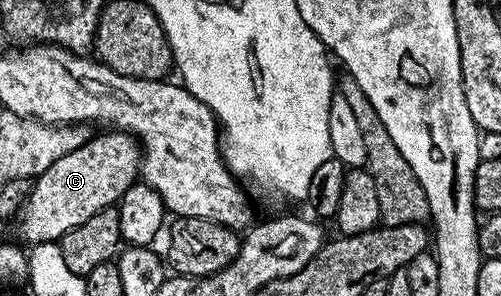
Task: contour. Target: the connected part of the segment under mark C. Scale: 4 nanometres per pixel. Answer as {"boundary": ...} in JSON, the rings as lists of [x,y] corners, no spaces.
{"boundary":[[[115,128],[109,134],[97,133],[62,160],[54,160],[46,172],[32,183],[32,191],[18,215],[20,234],[28,244],[59,243],[60,237],[78,224],[86,224],[94,212],[116,206],[120,197],[137,181],[142,161],[142,147],[133,135]]]}

